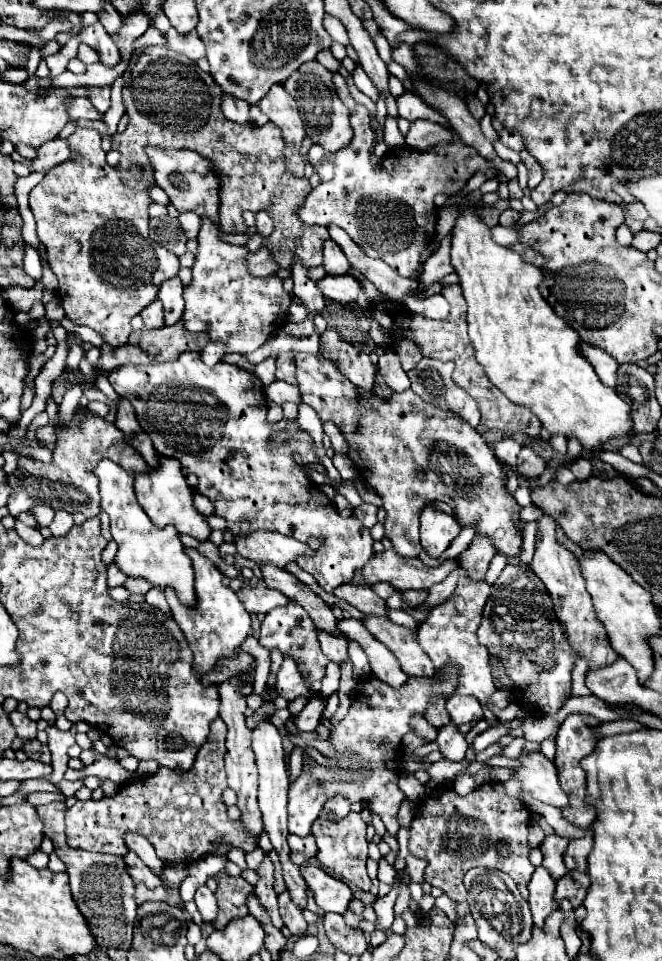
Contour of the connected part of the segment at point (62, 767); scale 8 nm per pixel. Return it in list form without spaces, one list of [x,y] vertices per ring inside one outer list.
[[[47,728],[45,730],[49,734],[49,750],[51,750],[51,766],[53,766],[53,774],[47,776],[48,781],[53,781],[56,785],[59,781],[64,779],[65,770],[69,768],[67,762],[69,762],[69,756],[67,756],[67,750],[69,746],[75,744],[75,736],[71,732],[63,732],[63,730],[57,730],[57,728]]]

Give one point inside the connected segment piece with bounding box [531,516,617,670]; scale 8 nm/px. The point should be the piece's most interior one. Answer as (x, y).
(556, 566)

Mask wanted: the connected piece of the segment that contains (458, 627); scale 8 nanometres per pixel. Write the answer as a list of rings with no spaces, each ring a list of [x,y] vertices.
[[[463,576],[457,582],[455,592],[451,598],[439,606],[435,606],[429,614],[429,618],[419,626],[419,644],[431,658],[435,672],[443,670],[445,666],[455,666],[457,668],[457,686],[455,694],[473,694],[481,706],[497,706],[503,708],[509,704],[509,692],[497,690],[495,680],[491,676],[491,666],[489,666],[489,652],[485,646],[477,642],[477,628],[481,624],[481,610],[489,598],[491,586],[487,582],[477,582],[467,576]]]

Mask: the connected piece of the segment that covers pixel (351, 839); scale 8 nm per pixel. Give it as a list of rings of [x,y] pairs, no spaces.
[[[349,814],[339,822],[327,822],[327,820],[317,820],[313,824],[313,836],[319,846],[317,860],[321,862],[319,866],[329,872],[331,876],[337,876],[339,880],[345,880],[359,890],[369,890],[371,888],[371,878],[367,876],[365,862],[367,862],[367,840],[365,840],[365,822],[361,820],[359,814]]]

